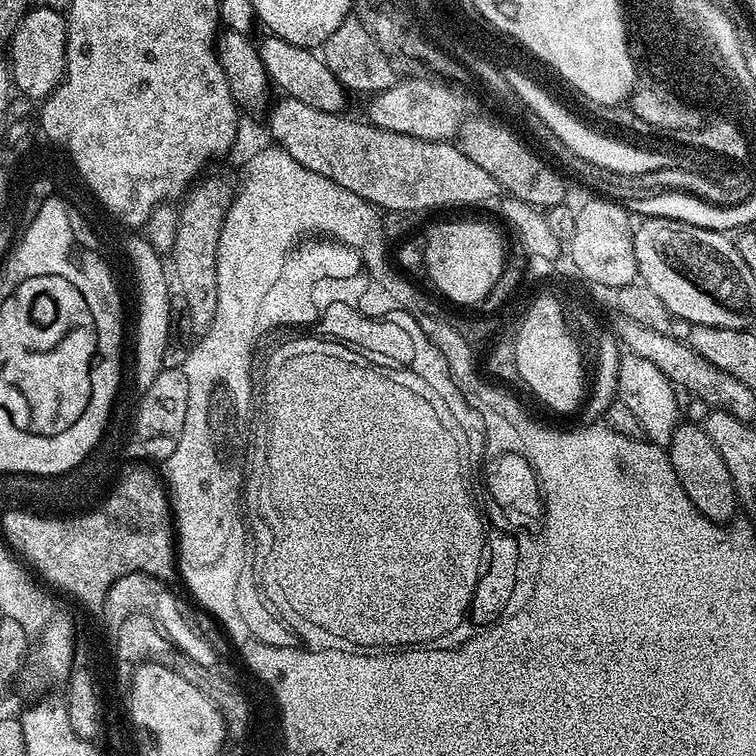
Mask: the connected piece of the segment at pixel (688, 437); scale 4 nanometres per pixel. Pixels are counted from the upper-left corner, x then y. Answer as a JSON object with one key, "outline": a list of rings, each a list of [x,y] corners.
{"outline":[[[680,422],[673,430],[666,451],[674,474],[678,474],[678,482],[682,482],[682,490],[686,490],[686,498],[690,498],[696,509],[715,524],[729,523],[738,512],[736,487],[730,478],[730,470],[726,470],[726,462],[722,462],[722,454],[718,454],[703,427]]]}

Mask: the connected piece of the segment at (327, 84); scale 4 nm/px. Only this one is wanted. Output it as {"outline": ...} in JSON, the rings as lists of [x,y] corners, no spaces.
{"outline":[[[265,35],[265,39],[258,44],[259,56],[262,58],[264,69],[266,69],[269,81],[276,85],[287,96],[312,106],[316,110],[339,115],[345,111],[347,89],[331,73],[326,66],[323,57],[313,49],[298,47],[298,45],[286,42],[280,36]]]}

